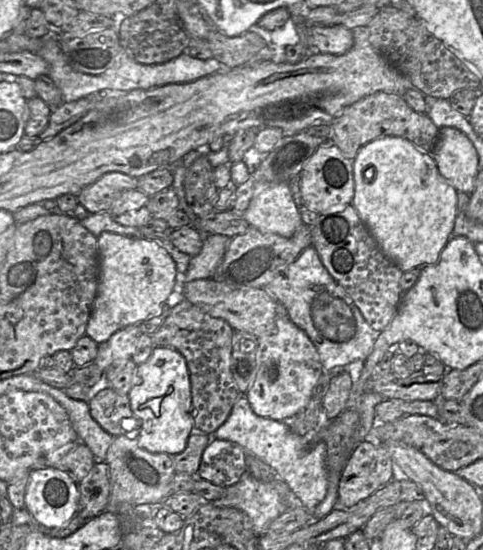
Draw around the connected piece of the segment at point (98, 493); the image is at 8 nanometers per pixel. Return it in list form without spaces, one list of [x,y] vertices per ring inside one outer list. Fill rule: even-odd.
[[[95,463],[79,483],[79,491],[76,516],[89,520],[105,511],[110,495],[109,466]]]

